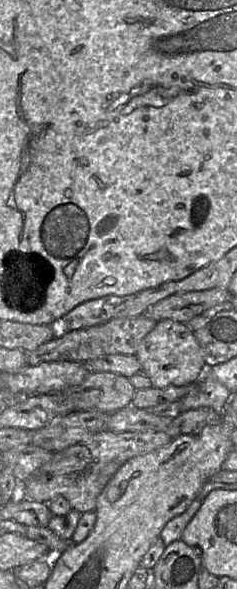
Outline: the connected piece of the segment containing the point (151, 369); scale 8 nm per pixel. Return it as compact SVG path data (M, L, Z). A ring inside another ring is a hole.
M165 319L156 326L139 344L136 356L142 372L151 380L152 387L184 386L201 379L201 372L206 365L204 351L196 336L186 323Z

